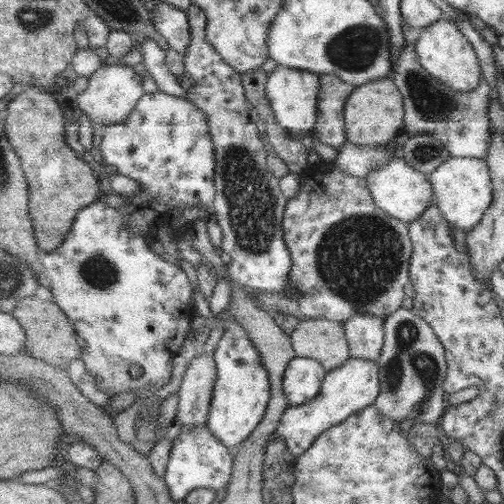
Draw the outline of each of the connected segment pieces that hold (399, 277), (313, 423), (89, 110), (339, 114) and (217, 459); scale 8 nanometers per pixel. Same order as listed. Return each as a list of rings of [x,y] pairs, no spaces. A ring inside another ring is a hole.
[[[323,161],[315,168],[309,166],[305,169],[300,176],[303,186],[301,190],[293,197],[288,199],[286,211],[284,212],[284,240],[287,244],[287,250],[291,254],[291,260],[293,261],[292,274],[290,274],[290,288],[288,292],[284,294],[275,294],[274,292],[264,292],[259,290],[257,292],[252,291],[254,299],[257,300],[259,306],[263,304],[265,308],[271,308],[271,314],[282,312],[285,314],[292,314],[301,319],[315,317],[326,318],[332,321],[345,323],[349,318],[353,318],[356,314],[374,314],[381,318],[387,318],[390,314],[396,313],[401,309],[401,304],[405,300],[405,285],[410,285],[412,282],[410,274],[411,258],[413,255],[413,244],[411,242],[410,230],[408,223],[404,223],[401,219],[395,218],[390,214],[387,214],[385,210],[377,206],[372,192],[369,191],[367,186],[367,179],[357,178],[351,176],[351,174],[345,174],[337,162]]]
[[[353,358],[328,371],[320,394],[303,405],[290,407],[284,412],[280,425],[274,430],[273,439],[283,439],[289,450],[298,458],[332,426],[344,423],[353,413],[373,405],[380,396],[380,368],[374,362]]]
[[[108,61],[95,74],[90,76],[89,86],[78,92],[75,110],[82,111],[89,118],[90,124],[95,126],[115,126],[125,124],[136,110],[143,93],[143,76],[137,74],[129,65],[118,61]]]
[[[321,74],[320,114],[316,123],[317,140],[340,150],[347,142],[345,106],[355,86],[334,74]]]
[[[182,427],[178,439],[172,443],[170,461],[167,465],[164,481],[175,502],[184,498],[195,488],[221,490],[230,483],[235,452],[225,446],[208,427]]]

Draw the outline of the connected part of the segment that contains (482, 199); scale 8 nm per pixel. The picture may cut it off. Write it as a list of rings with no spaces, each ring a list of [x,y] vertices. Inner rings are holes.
[[[456,157],[446,160],[435,172],[427,176],[435,192],[435,203],[451,226],[466,233],[480,224],[494,199],[492,176],[486,160],[475,157]]]

